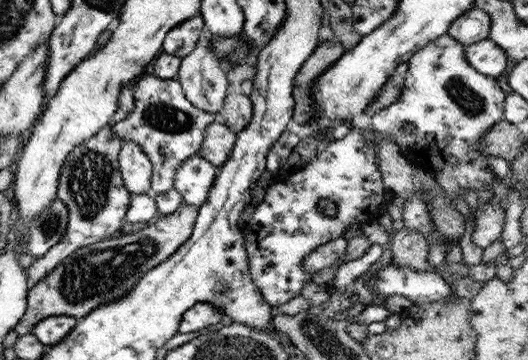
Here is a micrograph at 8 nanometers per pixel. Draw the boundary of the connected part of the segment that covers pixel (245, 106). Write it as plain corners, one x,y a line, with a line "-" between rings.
243,93
226,96
224,107
219,112
220,121
238,134
252,121
253,102

